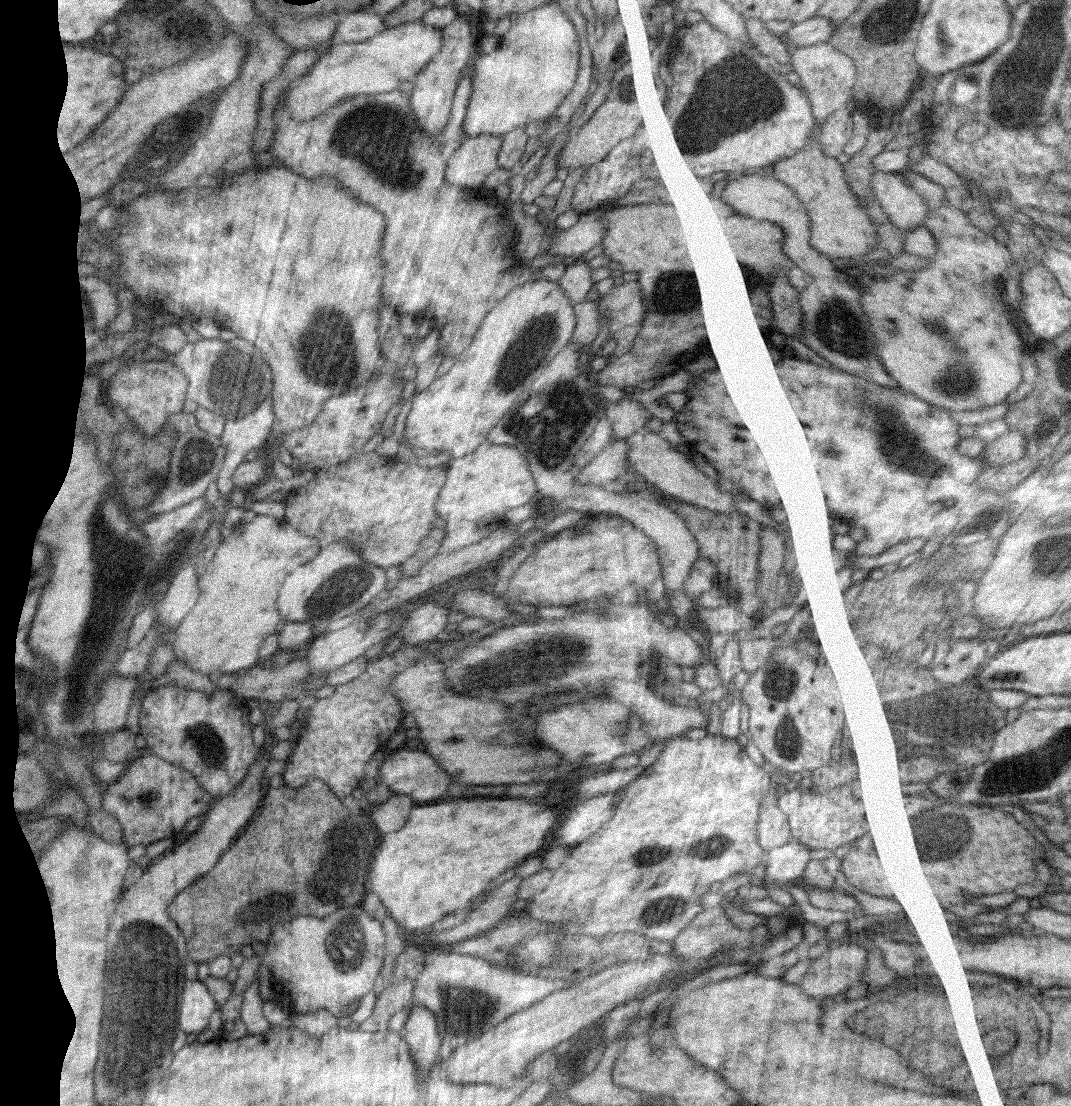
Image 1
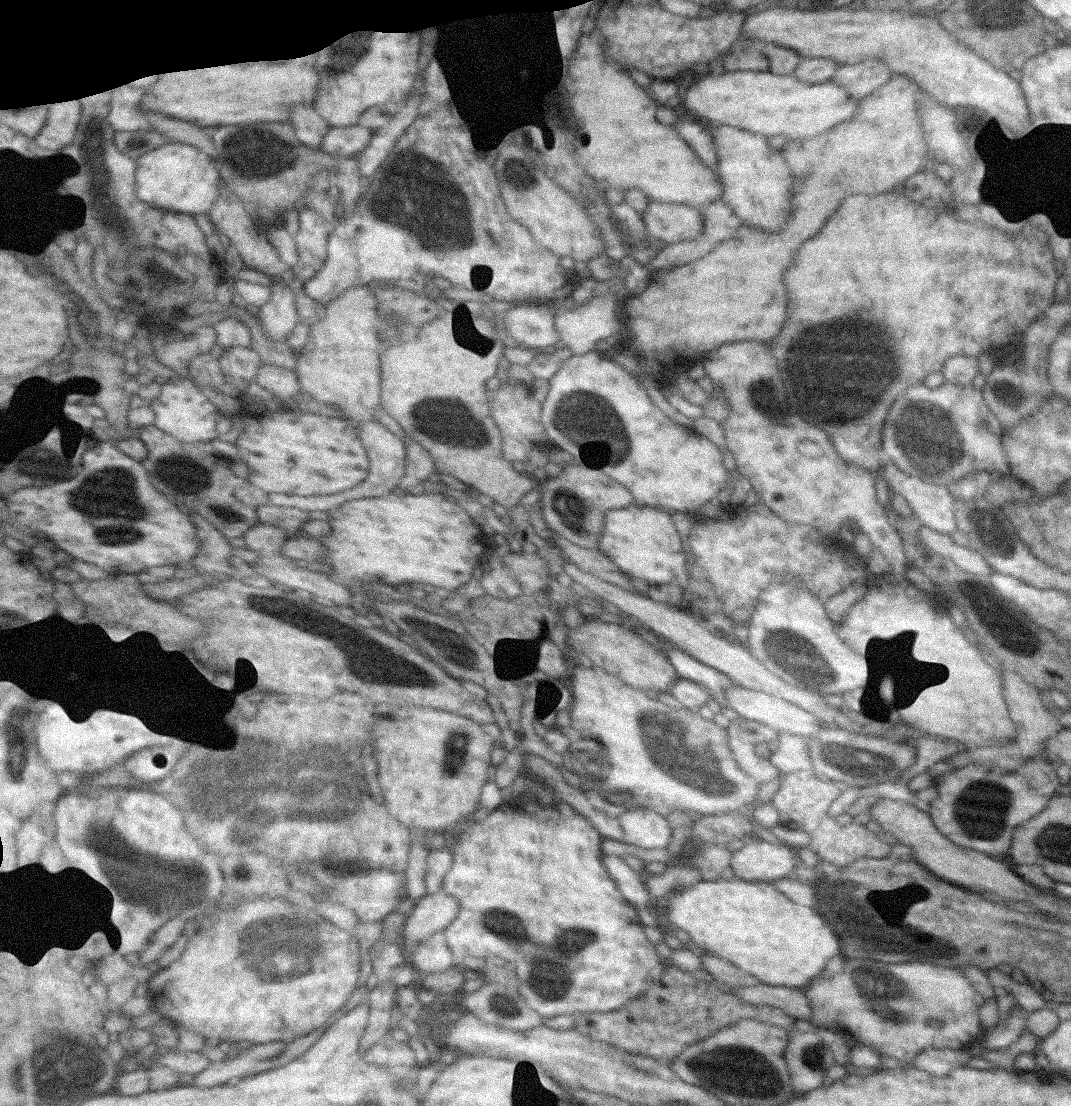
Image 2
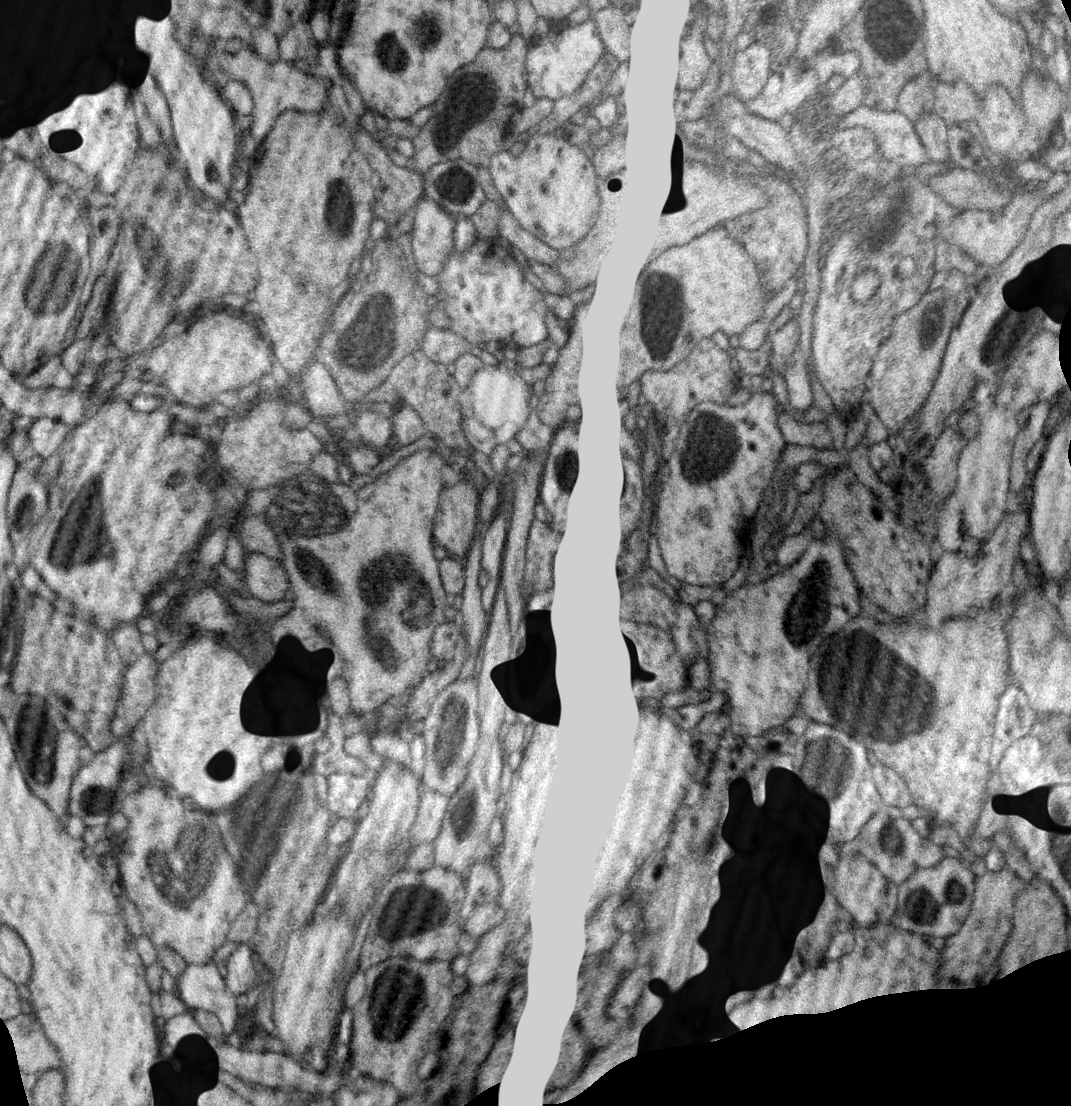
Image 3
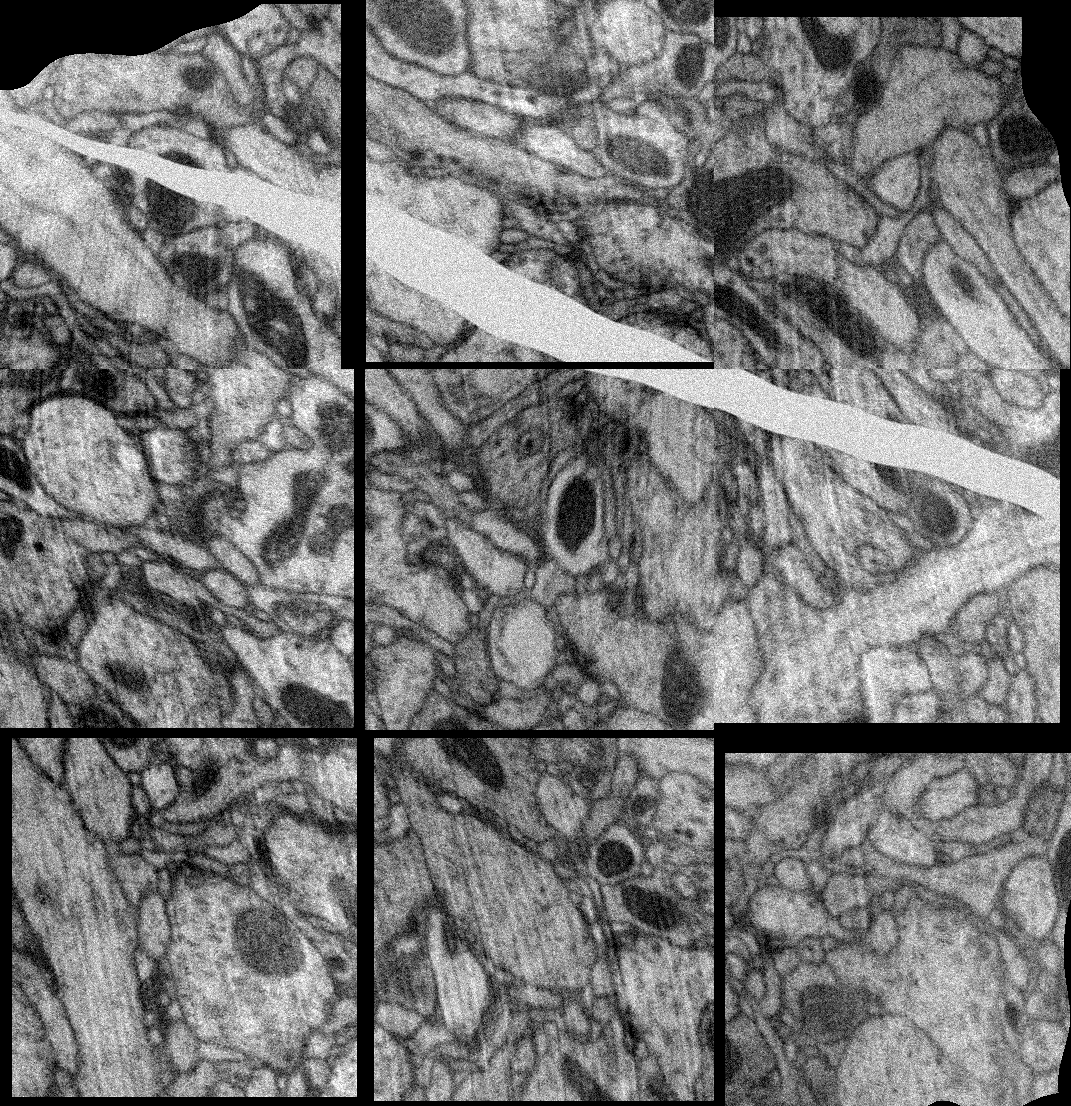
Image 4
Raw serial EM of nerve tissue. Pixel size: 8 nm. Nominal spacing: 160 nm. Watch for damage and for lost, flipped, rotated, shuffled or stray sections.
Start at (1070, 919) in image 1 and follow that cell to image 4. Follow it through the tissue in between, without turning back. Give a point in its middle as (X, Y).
(153, 933)

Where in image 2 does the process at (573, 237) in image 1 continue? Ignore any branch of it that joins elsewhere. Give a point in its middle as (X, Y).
(531, 327)

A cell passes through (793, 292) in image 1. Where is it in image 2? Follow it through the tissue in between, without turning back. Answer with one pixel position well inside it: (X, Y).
(421, 463)

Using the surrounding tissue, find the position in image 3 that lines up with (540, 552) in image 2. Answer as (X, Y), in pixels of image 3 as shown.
(524, 414)

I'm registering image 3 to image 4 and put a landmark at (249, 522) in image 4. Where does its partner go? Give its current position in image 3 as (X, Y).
(325, 632)

